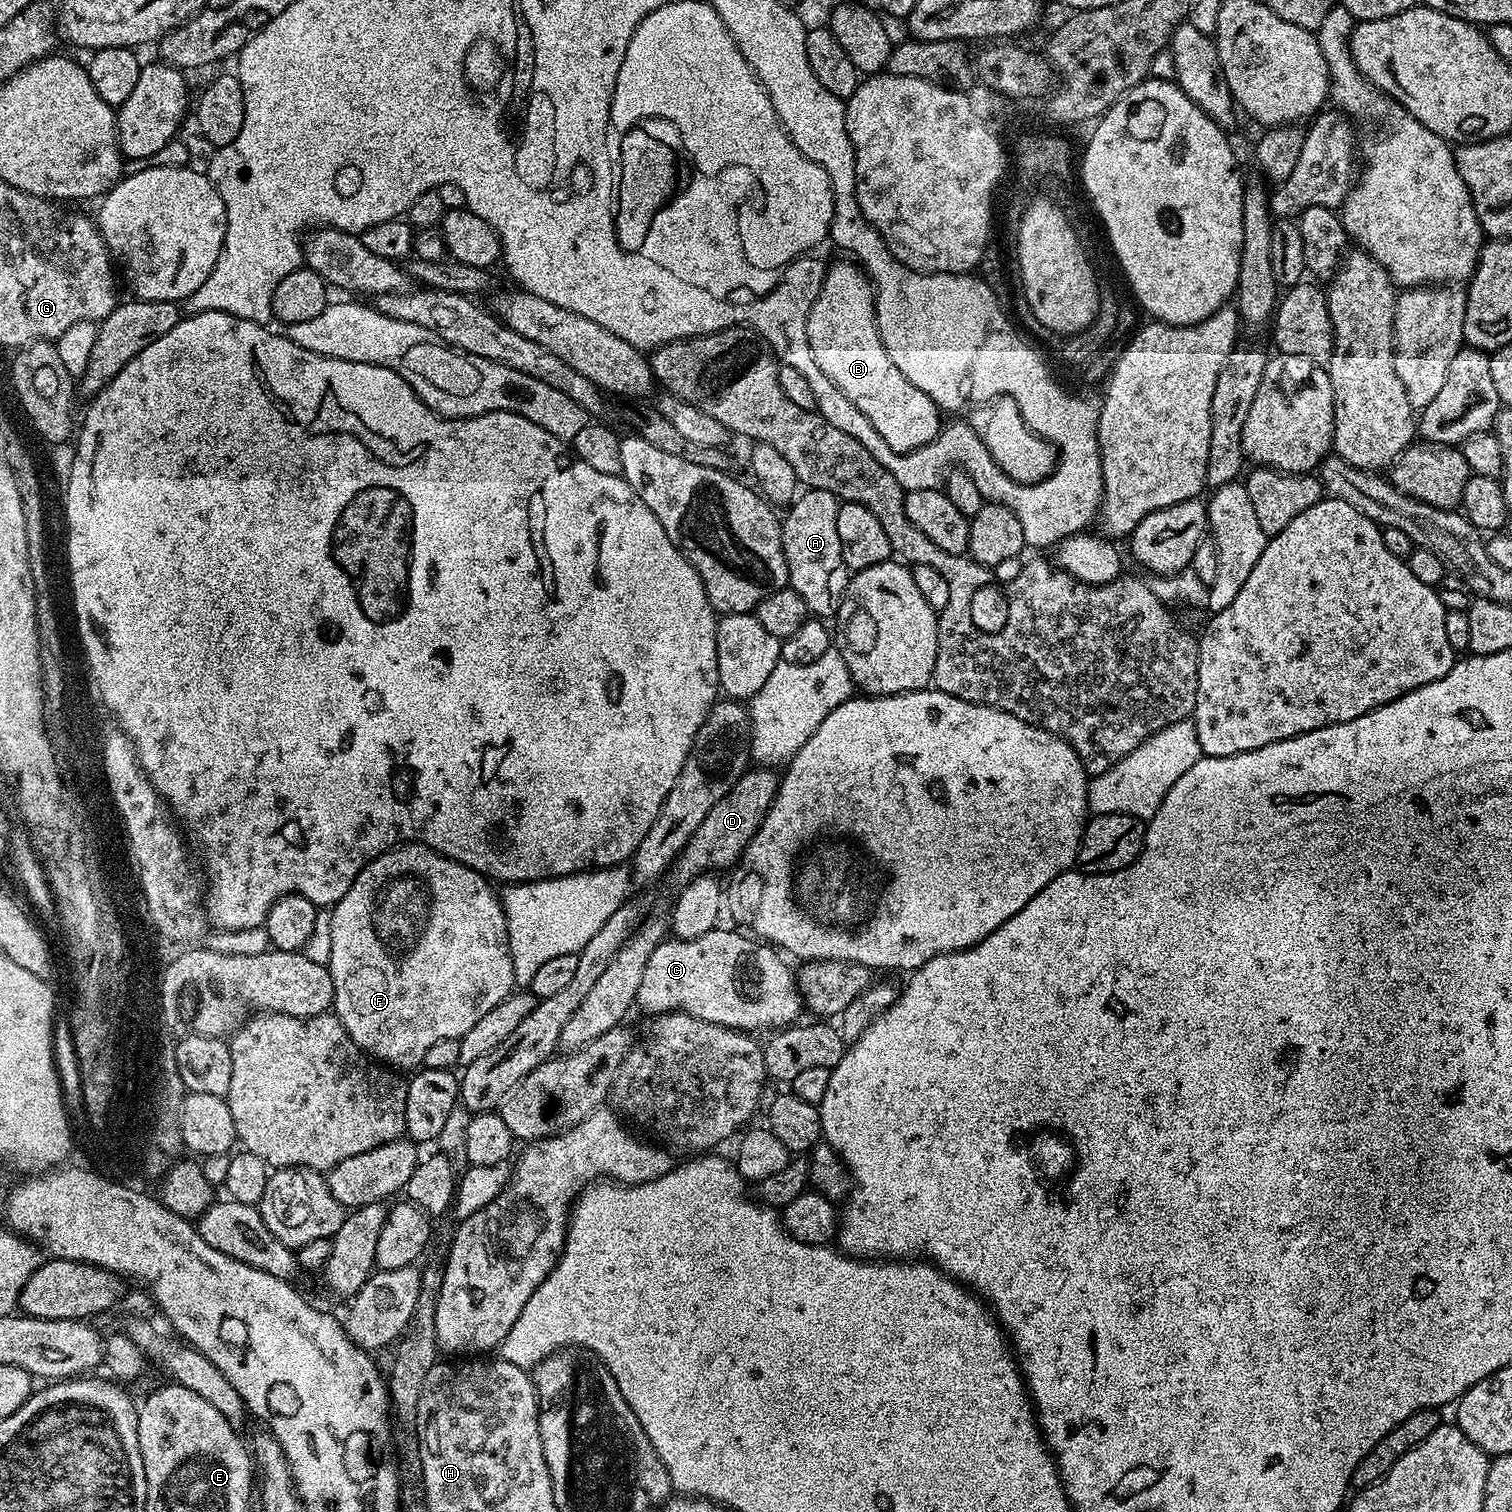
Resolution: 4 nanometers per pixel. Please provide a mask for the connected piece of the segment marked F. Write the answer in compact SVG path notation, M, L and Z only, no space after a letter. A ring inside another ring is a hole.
M405 842L388 849L387 852L370 861L360 871L358 878L354 878L350 890L346 890L344 897L337 904L331 905L330 962L327 966L330 970L330 978L334 982L332 1008L335 1016L342 1022L342 1026L346 1026L350 1038L362 1051L368 1053L369 1057L396 1070L419 1069L424 1063L430 1046L442 1042L443 1039L460 1041L466 1034L466 1030L472 1029L488 1011L494 1010L498 1002L512 995L517 982L510 958L504 905L498 892L496 896L495 890L491 887L495 888L488 877L483 876L481 872L475 872L474 869L459 864L457 860L451 860L448 856L443 856L441 852L436 852L424 844Z

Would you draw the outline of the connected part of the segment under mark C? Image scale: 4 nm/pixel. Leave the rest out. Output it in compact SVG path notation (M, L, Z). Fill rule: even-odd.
M717 926L710 930L710 934L702 934L693 940L666 938L654 954L650 954L650 962L638 985L635 1007L647 1014L685 1012L702 1022L749 1034L756 1034L759 1028L779 1030L797 1023L801 1019L802 1001L796 988L796 973L791 967L788 969L789 961L773 945L740 932L727 932L724 926Z

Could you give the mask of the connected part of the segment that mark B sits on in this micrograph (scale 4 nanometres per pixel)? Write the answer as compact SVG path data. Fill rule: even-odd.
M848 258L827 265L822 290L806 318L806 338L818 370L870 418L886 446L896 452L913 452L940 435L942 410L886 354L876 325L874 285L867 272Z

